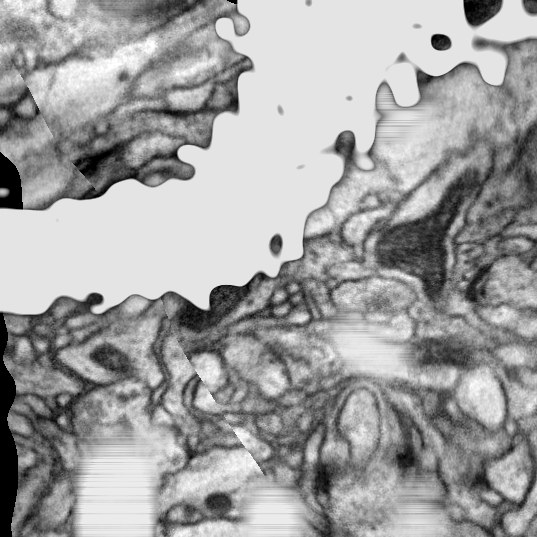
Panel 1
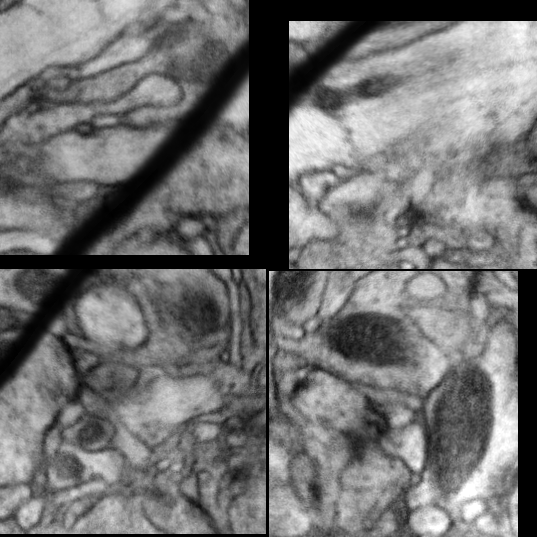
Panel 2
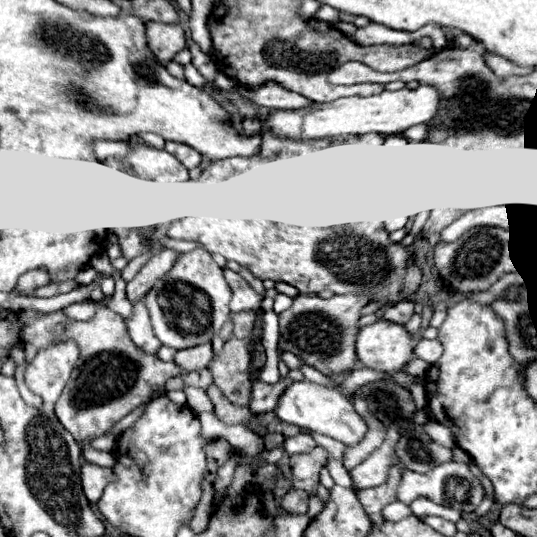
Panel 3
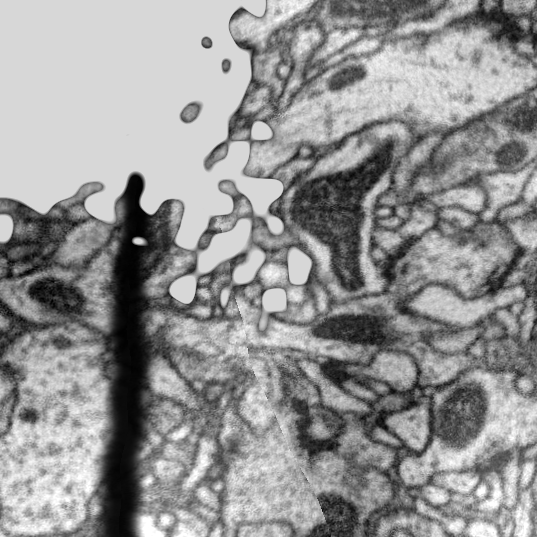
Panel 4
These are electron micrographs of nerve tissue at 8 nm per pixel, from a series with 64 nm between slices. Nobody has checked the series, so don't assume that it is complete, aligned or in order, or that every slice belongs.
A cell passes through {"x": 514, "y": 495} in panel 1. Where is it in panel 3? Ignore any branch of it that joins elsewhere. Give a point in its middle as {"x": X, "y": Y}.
{"x": 93, "y": 478}

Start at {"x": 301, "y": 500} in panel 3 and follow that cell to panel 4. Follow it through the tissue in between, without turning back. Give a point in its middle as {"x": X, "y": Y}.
{"x": 191, "y": 532}

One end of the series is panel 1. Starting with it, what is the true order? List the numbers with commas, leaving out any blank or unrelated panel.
1, 4, 2, 3

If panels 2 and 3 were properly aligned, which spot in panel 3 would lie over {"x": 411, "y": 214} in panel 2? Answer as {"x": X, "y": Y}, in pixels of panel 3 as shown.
{"x": 102, "y": 235}

